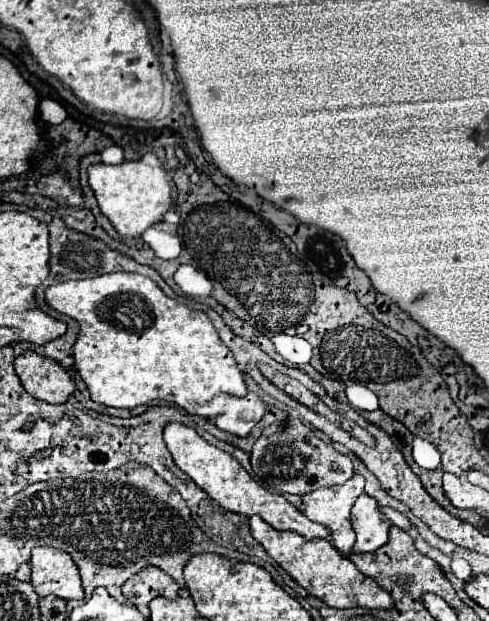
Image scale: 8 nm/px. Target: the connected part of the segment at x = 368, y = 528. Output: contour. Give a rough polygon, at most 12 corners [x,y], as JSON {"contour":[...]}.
{"contour":[[362,493],[352,507],[356,553],[388,541],[390,519]]}

